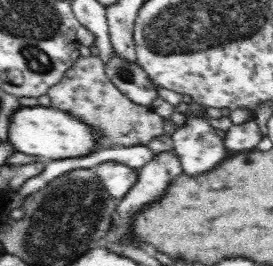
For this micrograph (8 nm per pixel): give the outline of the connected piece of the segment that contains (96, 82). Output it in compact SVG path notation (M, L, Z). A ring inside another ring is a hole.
M92 54L88 57L81 56L52 88L48 87L47 95L50 106L68 111L94 125L102 133L100 148L148 145L152 139L166 134L163 128L164 119L151 106L136 104L126 98L107 77L105 64Z

